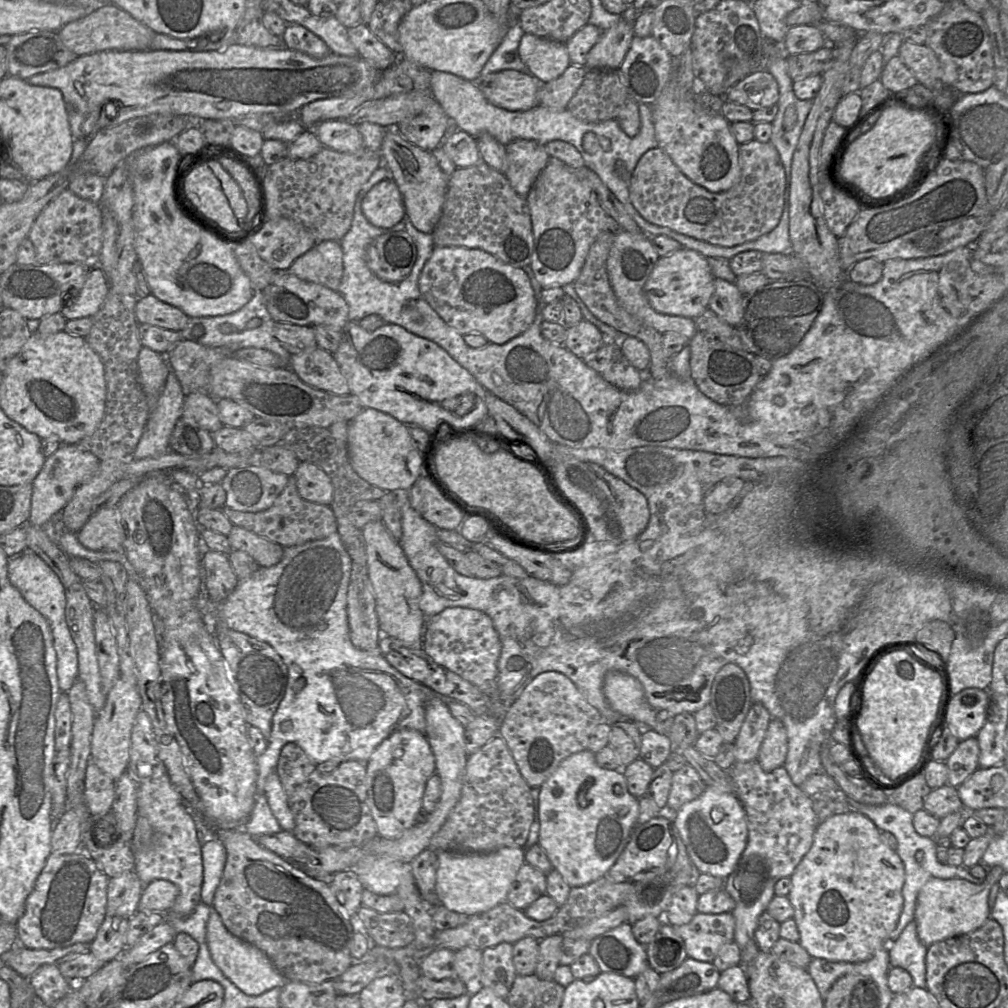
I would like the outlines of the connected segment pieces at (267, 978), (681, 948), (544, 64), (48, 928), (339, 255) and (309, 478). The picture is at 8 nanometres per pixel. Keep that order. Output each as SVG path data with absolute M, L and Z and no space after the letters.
M213 908L206 926L206 941L215 965L245 994L250 996L261 995L272 988L283 987L287 982L264 952L232 935Z
M665 921L646 946L646 954L648 966L658 974L678 968L688 958L683 939L674 926Z
M525 33L518 55L529 73L541 83L548 83L564 73L571 64L565 43Z
M83 850L72 854L51 852L25 903L25 911L16 923L18 942L30 949L54 949L76 943L91 943L106 916L107 887L110 878Z
M338 241L317 242L288 271L298 278L338 291L343 275L343 251Z
M299 461L294 477L302 499L330 506L333 500L333 485L321 468L310 462Z

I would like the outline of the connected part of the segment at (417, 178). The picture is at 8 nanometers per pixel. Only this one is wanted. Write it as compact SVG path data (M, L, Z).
M389 128L379 151L383 165L391 174L403 198L406 217L423 233L433 232L441 216L448 188L448 178L430 151L408 142L397 128Z

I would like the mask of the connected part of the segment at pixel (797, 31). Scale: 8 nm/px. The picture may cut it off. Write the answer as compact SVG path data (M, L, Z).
M812 24L789 27L784 41L783 49L787 55L813 52L827 43L823 34Z

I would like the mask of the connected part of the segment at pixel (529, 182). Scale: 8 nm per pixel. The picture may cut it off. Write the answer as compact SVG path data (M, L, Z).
M518 139L505 146L507 168L504 172L515 192L526 197L541 171L549 162L545 145L532 140Z

